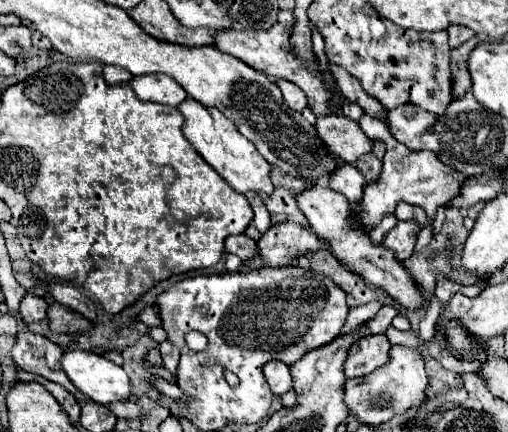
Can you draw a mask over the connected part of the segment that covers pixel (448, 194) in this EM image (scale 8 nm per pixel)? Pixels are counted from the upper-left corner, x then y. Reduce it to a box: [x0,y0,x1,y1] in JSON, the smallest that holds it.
[356,115,466,253]

